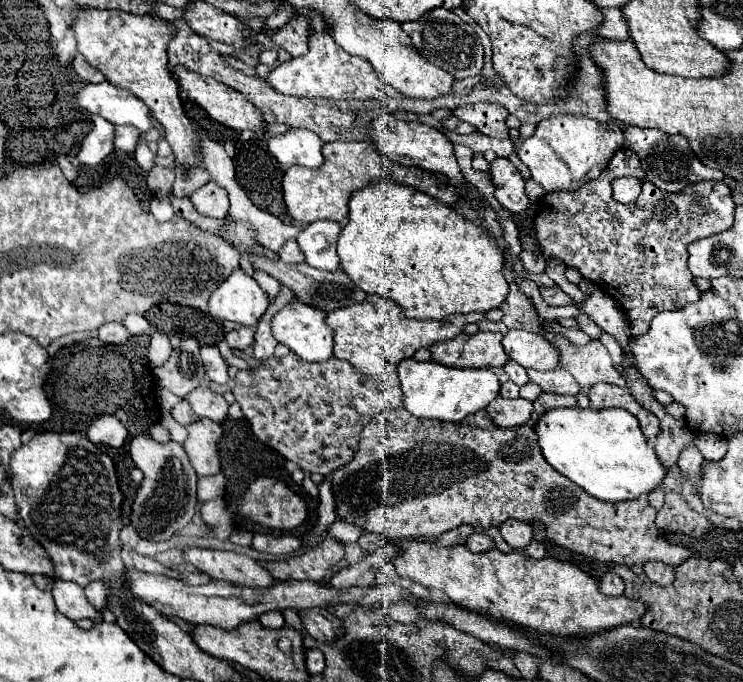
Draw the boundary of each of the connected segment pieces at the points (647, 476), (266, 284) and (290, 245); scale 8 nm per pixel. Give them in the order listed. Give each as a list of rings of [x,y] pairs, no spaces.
[[[554,408],[538,420],[536,432],[544,458],[560,474],[604,502],[634,500],[650,494],[662,484],[668,472],[642,434],[638,420],[620,408]]]
[[[256,270],[256,272],[254,272],[254,280],[260,284],[260,288],[262,288],[270,298],[274,298],[274,296],[280,292],[280,282],[274,280],[272,276],[268,276],[268,274],[262,272],[262,270]]]
[[[288,240],[286,246],[282,248],[282,252],[278,252],[278,256],[280,256],[280,260],[284,260],[288,264],[300,264],[300,262],[304,262],[304,254],[302,254],[302,250],[300,250],[296,240]]]

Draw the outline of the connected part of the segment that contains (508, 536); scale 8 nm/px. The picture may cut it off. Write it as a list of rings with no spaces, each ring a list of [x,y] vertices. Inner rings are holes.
[[[514,518],[506,520],[500,526],[500,534],[514,550],[524,550],[526,544],[532,540],[532,528],[526,522],[514,520]]]

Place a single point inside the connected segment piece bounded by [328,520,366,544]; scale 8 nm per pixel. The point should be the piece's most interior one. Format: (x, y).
(342, 530)

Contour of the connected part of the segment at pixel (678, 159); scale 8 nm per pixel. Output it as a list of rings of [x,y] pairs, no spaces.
[[[628,126],[624,130],[624,146],[634,150],[642,162],[642,168],[646,172],[646,180],[656,184],[658,188],[666,192],[678,192],[684,190],[690,184],[702,182],[702,180],[722,180],[724,174],[720,170],[710,170],[706,168],[696,154],[690,150],[688,142],[682,136],[664,136],[658,130],[646,130],[646,128],[636,128]]]

